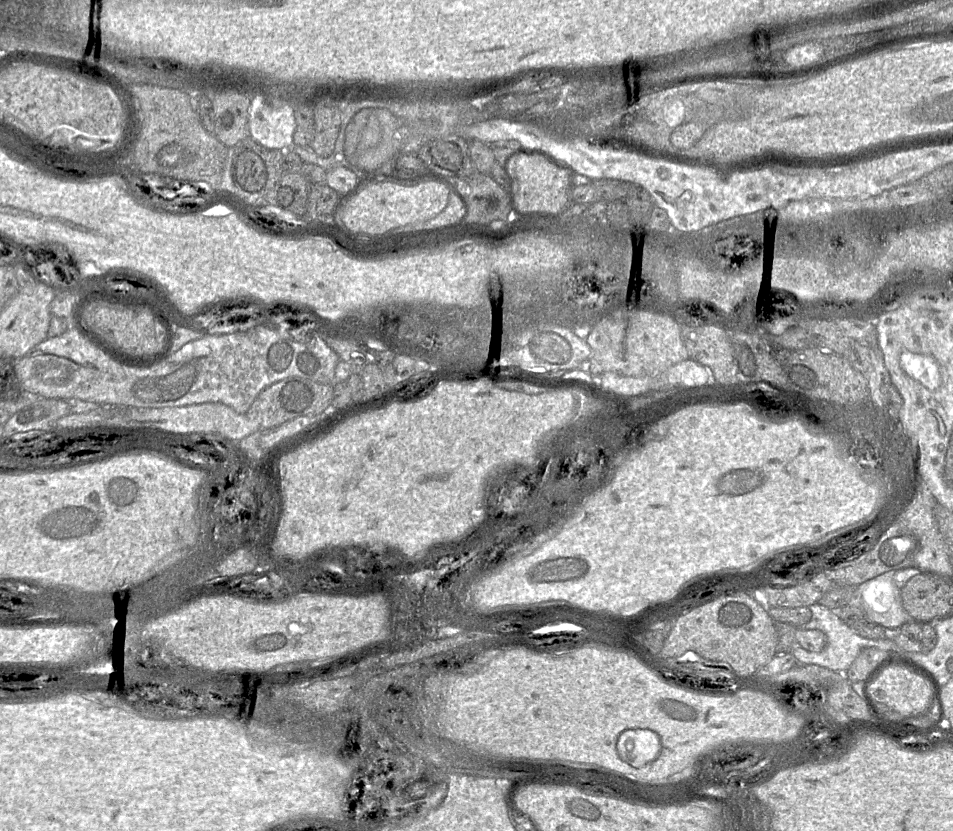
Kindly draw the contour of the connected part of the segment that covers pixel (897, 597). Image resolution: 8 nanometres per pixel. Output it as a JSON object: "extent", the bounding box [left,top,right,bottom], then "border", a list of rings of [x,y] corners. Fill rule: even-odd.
{"extent":[857,572,914,628],"border":[[[885,572],[857,586],[866,618],[886,628],[900,628],[914,621],[902,605],[900,588],[893,579],[894,572]]]}

